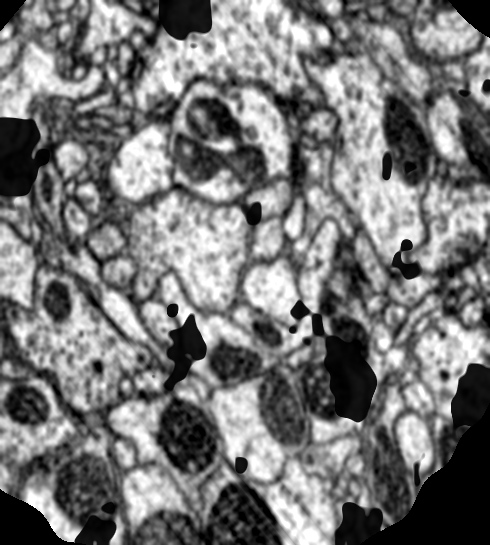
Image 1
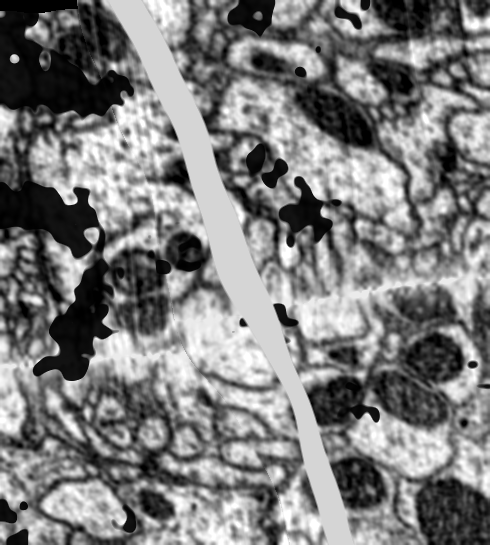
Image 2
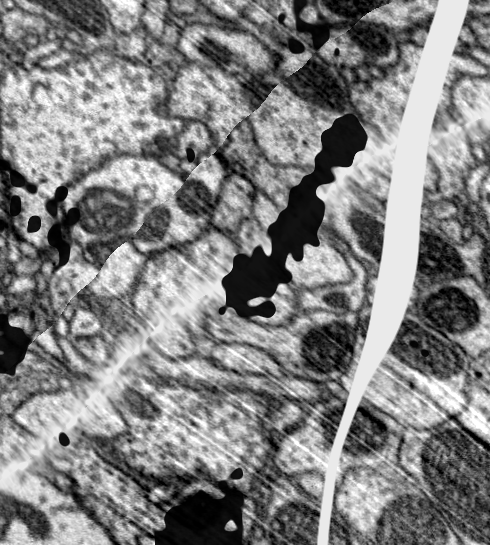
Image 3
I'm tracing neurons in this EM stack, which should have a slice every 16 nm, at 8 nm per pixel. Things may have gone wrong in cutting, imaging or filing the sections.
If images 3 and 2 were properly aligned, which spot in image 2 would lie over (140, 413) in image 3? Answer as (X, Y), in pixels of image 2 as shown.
(154, 512)

